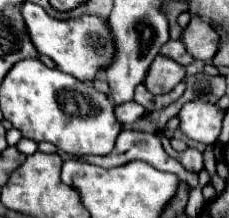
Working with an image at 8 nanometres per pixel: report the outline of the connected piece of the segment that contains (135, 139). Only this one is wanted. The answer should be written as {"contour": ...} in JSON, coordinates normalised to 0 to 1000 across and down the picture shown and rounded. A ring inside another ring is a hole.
{"contour":[[[528,596],[485,706],[354,716],[345,734],[380,734],[389,752],[424,752],[450,771],[502,771],[502,761],[537,761],[572,734],[624,734],[624,743],[651,743],[659,761],[677,761],[686,780],[773,798],[790,835],[808,835],[825,862],[852,862],[852,798],[808,780],[782,734],[729,716],[729,697],[703,670],[694,624],[668,606]]]}

